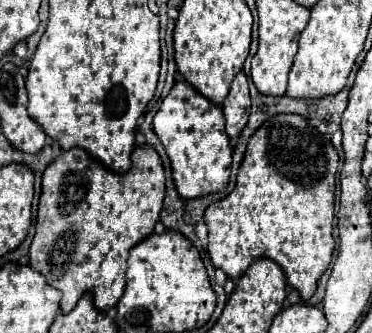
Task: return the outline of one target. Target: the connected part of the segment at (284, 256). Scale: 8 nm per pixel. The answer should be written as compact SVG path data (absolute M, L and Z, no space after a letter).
M278 114L264 122L248 142L236 188L222 202L210 204L204 212L204 222L208 226L208 254L214 268L224 270L226 276L234 280L246 272L252 260L270 258L280 264L290 286L294 286L304 300L310 300L320 276L332 262L336 170L338 154L334 146L326 136L314 130L306 118L298 114Z

